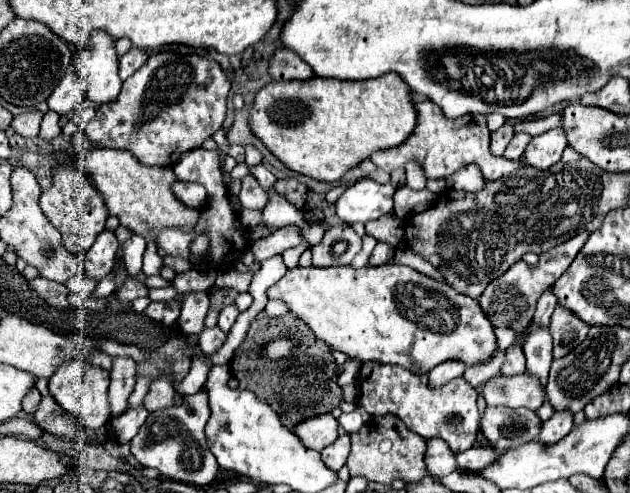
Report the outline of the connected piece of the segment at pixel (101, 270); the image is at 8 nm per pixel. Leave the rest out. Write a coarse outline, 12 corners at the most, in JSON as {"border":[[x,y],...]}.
{"border":[[104,230],[86,254],[84,274],[96,282],[112,272],[118,240]]}

